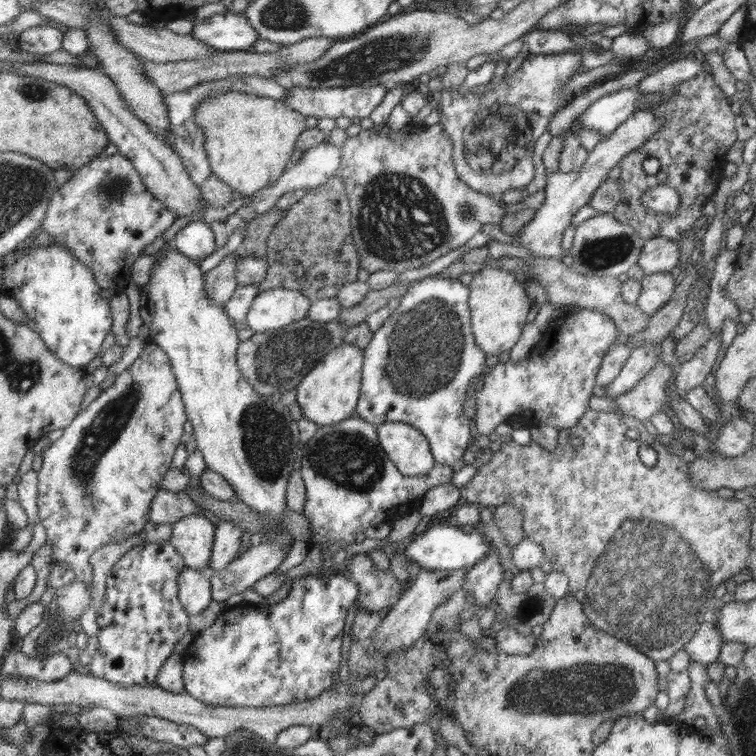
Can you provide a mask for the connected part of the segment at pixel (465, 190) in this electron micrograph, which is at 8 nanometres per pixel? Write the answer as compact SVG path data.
M380 123L373 128L361 131L352 138L345 140L341 148L341 161L336 176L342 179L345 191L349 200L351 210L351 235L354 246L359 256L359 265L364 270L371 273L381 270L394 271L395 273L404 272L410 268L420 268L429 265L436 258L444 256L451 250L458 249L465 245L477 232L481 231L484 224L500 224L504 218L506 203L500 201L499 196L488 195L476 190L472 190L467 183L460 180L453 161L453 142L452 139L444 132L444 129L435 124L432 126L423 124L408 123L400 130L392 130L387 124Z

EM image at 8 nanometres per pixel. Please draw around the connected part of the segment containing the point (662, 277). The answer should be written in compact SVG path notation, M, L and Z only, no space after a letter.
M669 272L645 275L641 280L641 293L637 298L639 309L649 317L666 304L675 291L678 274Z

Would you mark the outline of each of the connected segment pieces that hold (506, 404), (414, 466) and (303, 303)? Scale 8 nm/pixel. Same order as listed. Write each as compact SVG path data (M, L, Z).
M576 308L553 318L528 358L499 362L483 374L480 385L471 393L476 401L476 430L483 437L488 436L513 414L532 416L534 422L558 430L576 426L589 409L598 369L618 335L615 322L600 311Z
M406 423L377 425L377 435L384 453L404 476L426 476L435 466L426 437Z
M273 288L259 292L245 322L254 333L274 331L308 317L310 298L300 291Z

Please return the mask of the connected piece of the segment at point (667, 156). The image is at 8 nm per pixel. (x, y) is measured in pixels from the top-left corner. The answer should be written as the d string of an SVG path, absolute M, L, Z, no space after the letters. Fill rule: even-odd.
M705 69L694 78L678 83L671 88L670 99L652 103L650 112L663 120L661 129L649 136L640 148L626 155L620 162L622 168L623 195L613 215L622 224L631 226L642 238L664 237L680 243L683 235L693 228L696 220L703 215L703 206L716 192L723 179L728 149L736 142L735 116L731 110L731 99L727 98L716 84L714 77ZM646 158L656 158L660 168L656 175L648 175L642 169ZM668 185L680 195L680 206L674 214L648 212L640 197L648 188Z

